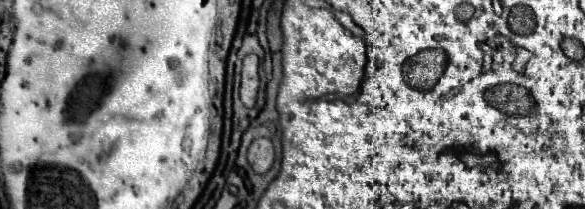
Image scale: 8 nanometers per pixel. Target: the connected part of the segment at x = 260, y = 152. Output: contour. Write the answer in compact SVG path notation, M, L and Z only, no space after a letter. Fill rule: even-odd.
M256 138L248 148L248 162L256 174L264 174L274 164L274 146L268 138Z

